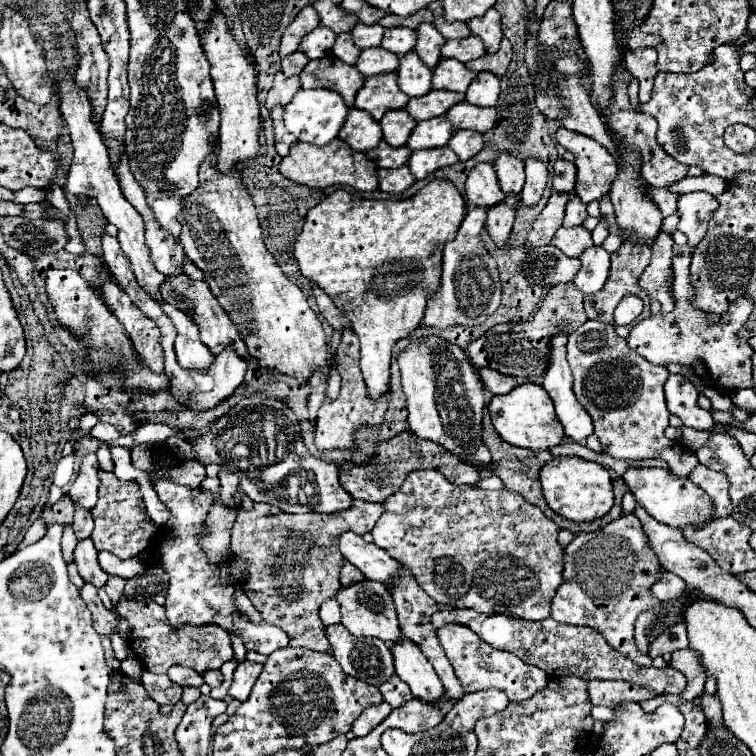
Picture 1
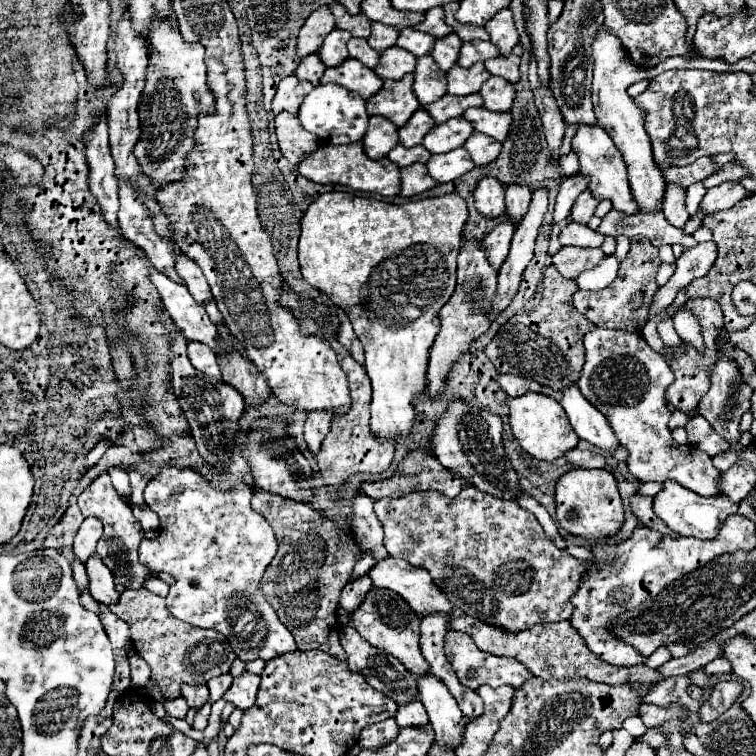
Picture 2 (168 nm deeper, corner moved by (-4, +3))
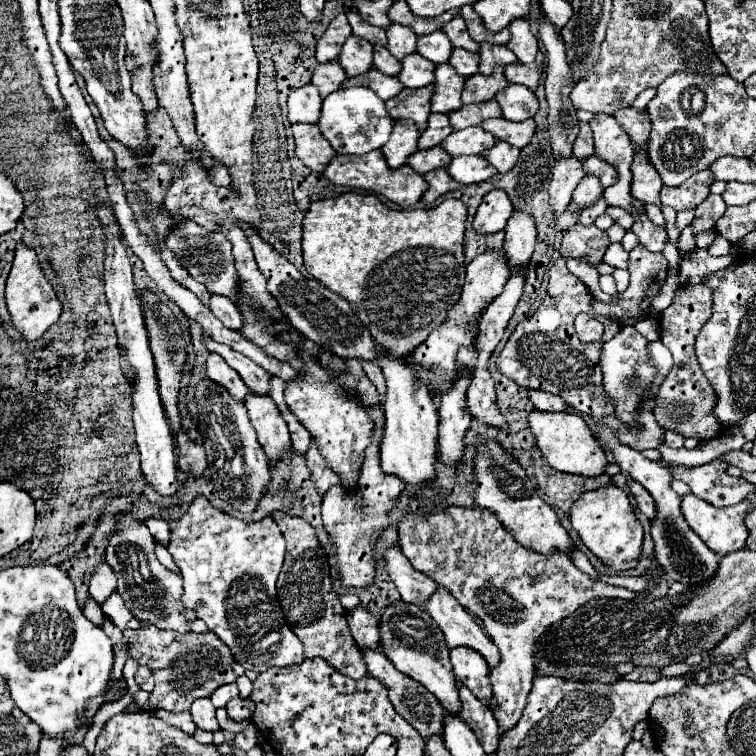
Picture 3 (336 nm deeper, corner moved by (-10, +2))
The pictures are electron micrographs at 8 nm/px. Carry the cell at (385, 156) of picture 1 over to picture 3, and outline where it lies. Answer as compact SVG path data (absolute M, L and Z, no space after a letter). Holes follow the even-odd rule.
M432 148L432 150L418 150L414 152L414 156L408 156L406 164L416 170L418 174L436 170L436 168L446 168L448 160L452 160L452 156L448 156L448 152L444 152L442 148Z

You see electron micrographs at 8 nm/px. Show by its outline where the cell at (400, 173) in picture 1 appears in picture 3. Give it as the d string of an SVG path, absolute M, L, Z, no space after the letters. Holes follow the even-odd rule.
M444 168L424 174L424 180L428 184L428 190L422 194L422 202L426 202L426 204L432 204L438 196L462 186L462 184L456 184L456 180L452 180Z

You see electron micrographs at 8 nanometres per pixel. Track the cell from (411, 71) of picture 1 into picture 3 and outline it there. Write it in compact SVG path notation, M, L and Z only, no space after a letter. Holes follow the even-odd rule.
M436 64L434 70L434 94L432 94L432 112L454 112L462 106L460 94L462 94L464 78L456 74L456 70L450 64Z

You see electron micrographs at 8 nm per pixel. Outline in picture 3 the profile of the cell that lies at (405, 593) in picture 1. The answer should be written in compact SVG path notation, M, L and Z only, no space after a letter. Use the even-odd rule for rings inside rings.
M458 682L458 690L460 690L460 702L462 702L462 708L460 708L462 720L476 732L480 744L484 746L484 752L494 754L500 732L492 710L484 706L476 696L472 696L472 692L464 688L464 684L460 682Z

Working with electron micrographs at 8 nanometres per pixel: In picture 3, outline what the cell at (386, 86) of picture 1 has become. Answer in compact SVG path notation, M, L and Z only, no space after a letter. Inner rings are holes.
M432 84L424 88L416 88L416 90L404 88L398 96L386 102L386 110L394 120L402 120L402 118L412 120L422 132L430 116L430 108L428 108L430 96L432 96Z

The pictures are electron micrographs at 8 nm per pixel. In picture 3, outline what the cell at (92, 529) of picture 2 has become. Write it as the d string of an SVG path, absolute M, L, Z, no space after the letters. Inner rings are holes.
M104 560L102 564L98 564L92 572L90 578L90 596L102 604L104 598L110 596L110 592L116 590L116 572L112 570L112 566Z

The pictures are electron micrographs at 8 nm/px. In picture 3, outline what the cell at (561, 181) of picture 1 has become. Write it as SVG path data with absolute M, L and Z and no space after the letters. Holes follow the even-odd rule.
M580 124L580 134L576 136L574 142L574 156L578 160L584 160L594 154L594 144L592 144L592 130L588 124Z

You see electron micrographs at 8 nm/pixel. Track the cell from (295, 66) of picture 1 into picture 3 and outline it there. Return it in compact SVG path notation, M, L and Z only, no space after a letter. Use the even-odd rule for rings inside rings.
M326 62L318 64L312 74L312 84L318 88L320 96L328 96L330 92L338 90L344 82L346 74L338 62Z

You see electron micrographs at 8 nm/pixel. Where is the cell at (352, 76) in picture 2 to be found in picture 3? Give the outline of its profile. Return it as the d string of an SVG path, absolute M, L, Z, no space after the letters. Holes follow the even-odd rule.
M370 68L364 76L368 80L364 86L368 86L370 90L374 90L382 100L388 100L388 98L396 96L404 88L394 76L386 76L380 70L376 70L376 68Z

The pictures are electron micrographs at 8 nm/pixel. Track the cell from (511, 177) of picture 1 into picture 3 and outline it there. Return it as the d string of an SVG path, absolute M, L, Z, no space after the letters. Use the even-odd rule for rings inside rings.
M514 210L504 232L506 232L504 254L508 256L512 270L518 266L526 266L530 262L536 242L536 226L532 214L524 210Z

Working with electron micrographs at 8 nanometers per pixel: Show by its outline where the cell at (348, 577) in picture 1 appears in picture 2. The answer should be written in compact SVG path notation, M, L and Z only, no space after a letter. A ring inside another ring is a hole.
M362 577L358 581L350 581L346 583L346 587L342 589L342 597L340 597L340 607L352 615L360 605L362 605L362 599L366 597L366 593L372 589L372 581L370 577Z

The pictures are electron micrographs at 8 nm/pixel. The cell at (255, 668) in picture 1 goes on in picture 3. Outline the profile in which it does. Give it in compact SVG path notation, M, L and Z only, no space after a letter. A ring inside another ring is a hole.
M232 698L228 704L226 704L226 710L228 710L228 716L234 718L234 720L246 720L252 716L254 712L254 704L250 698Z

